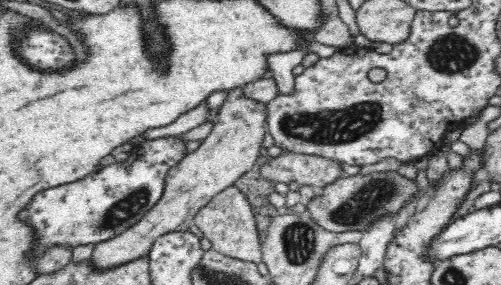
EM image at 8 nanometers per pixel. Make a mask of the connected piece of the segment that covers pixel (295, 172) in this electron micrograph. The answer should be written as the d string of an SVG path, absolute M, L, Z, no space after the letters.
M287 152L274 157L261 168L262 178L286 182L295 180L300 185L324 188L340 176L340 165L334 160L316 155Z

